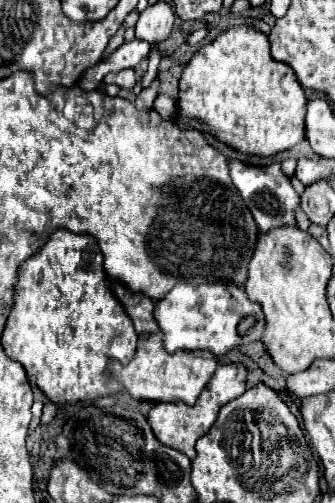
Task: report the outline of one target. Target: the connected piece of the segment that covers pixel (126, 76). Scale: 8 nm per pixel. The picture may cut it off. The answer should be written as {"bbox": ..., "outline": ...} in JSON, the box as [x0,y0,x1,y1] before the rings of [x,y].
{"bbox":[104,69,136,89],"outline":[[[122,69],[122,71],[118,71],[118,73],[108,73],[108,75],[104,77],[104,83],[106,83],[106,85],[116,83],[116,85],[120,85],[120,87],[124,87],[124,89],[132,89],[134,83],[136,83],[134,69]]]}

